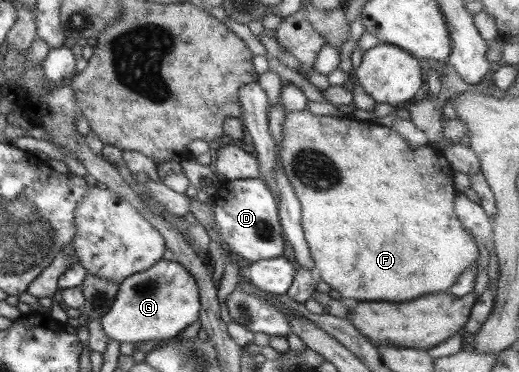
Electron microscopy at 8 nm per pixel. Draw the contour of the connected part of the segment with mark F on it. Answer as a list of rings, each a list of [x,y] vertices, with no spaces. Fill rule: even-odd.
[[[295,111],[287,113],[284,117],[285,120],[283,120],[283,124],[281,124],[281,142],[279,142],[279,157],[282,165],[282,172],[287,176],[287,181],[289,181],[289,185],[291,185],[293,192],[295,192],[295,197],[297,197],[299,204],[301,204],[301,216],[299,216],[299,219],[301,219],[301,228],[303,228],[303,236],[306,245],[308,246],[310,257],[314,262],[315,268],[319,270],[319,278],[317,278],[317,280],[321,280],[321,282],[329,284],[331,289],[337,290],[342,301],[351,303],[359,301],[378,302],[381,300],[385,300],[385,302],[402,302],[414,300],[417,296],[424,296],[425,294],[431,294],[431,292],[446,292],[451,285],[456,284],[459,274],[461,274],[465,268],[469,268],[471,264],[475,263],[475,260],[478,258],[478,249],[477,246],[475,246],[475,241],[471,239],[471,235],[465,231],[455,216],[455,211],[453,210],[453,199],[455,198],[457,191],[453,188],[453,181],[451,181],[454,171],[447,163],[447,160],[443,158],[441,151],[429,147],[427,144],[411,149],[409,145],[407,145],[407,141],[405,141],[401,135],[398,135],[397,132],[393,131],[391,127],[379,127],[365,116],[361,116],[359,119],[351,119],[349,117],[341,116],[319,116],[309,111]]]

